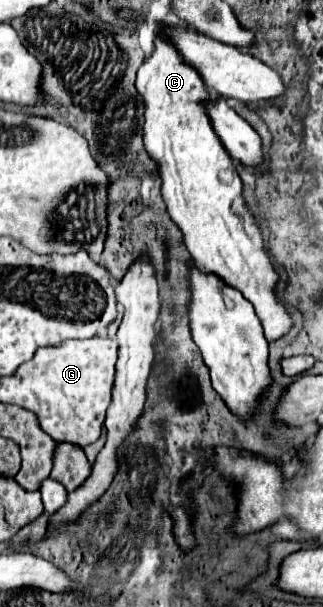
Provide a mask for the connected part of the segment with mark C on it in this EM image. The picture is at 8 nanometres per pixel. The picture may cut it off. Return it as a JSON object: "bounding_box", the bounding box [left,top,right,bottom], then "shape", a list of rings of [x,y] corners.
{"bounding_box":[137,34,293,342],"shape":[[[165,34],[155,38],[153,54],[141,64],[137,90],[145,100],[145,148],[159,164],[167,212],[181,228],[195,266],[215,274],[253,304],[267,342],[283,338],[293,328],[293,320],[275,296],[279,274],[265,252],[263,232],[245,204],[237,168],[215,136],[205,110],[217,96],[207,90],[199,72],[181,58]]]}

